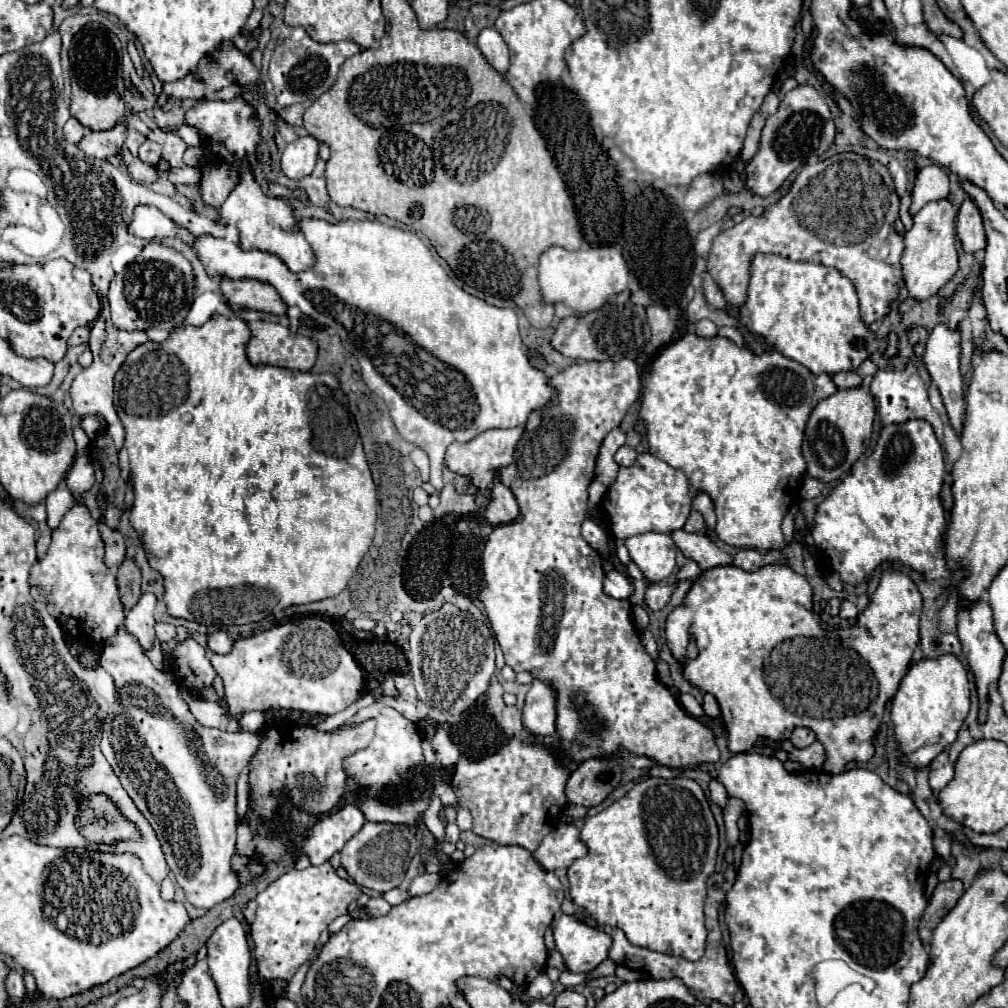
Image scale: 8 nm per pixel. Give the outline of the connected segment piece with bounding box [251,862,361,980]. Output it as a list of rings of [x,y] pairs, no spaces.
[[[323,862],[319,866],[309,866],[305,870],[289,870],[283,876],[279,876],[275,882],[271,882],[263,892],[257,894],[257,918],[251,924],[251,938],[255,942],[255,960],[261,980],[291,980],[297,968],[307,962],[319,942],[321,932],[335,920],[339,914],[347,912],[347,906],[357,900],[361,894],[361,888],[351,882],[337,876],[331,862]]]

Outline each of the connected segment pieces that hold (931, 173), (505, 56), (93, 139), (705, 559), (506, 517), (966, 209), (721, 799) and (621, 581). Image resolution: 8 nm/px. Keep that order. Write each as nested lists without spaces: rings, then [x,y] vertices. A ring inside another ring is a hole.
[[[927,166],[919,170],[913,186],[913,204],[911,204],[911,216],[917,214],[929,200],[943,200],[949,194],[949,180],[947,174],[939,166]]]
[[[485,28],[481,30],[477,38],[477,48],[485,56],[485,60],[499,72],[505,74],[509,68],[509,50],[507,44],[503,42],[501,34],[495,28]]]
[[[121,118],[109,130],[99,130],[99,132],[87,130],[83,140],[79,142],[79,148],[93,158],[109,158],[121,152],[125,138],[127,138],[127,126],[125,126],[125,118]]]
[[[677,530],[671,534],[671,538],[681,548],[681,552],[701,564],[703,570],[733,562],[733,558],[727,556],[719,546],[715,546],[705,534],[687,534],[683,530]]]
[[[497,482],[491,488],[491,502],[485,508],[487,522],[493,526],[499,526],[499,524],[513,522],[517,516],[519,516],[519,506],[513,492],[501,482]]]
[[[965,198],[965,202],[959,208],[959,214],[957,214],[957,236],[963,244],[963,250],[969,254],[983,250],[987,244],[981,214],[969,198]]]
[[[711,780],[711,782],[709,782],[709,794],[711,794],[711,800],[713,800],[715,804],[719,804],[721,808],[725,808],[729,796],[727,796],[725,786],[723,786],[719,780]]]
[[[611,570],[605,576],[605,592],[611,598],[631,598],[635,592],[633,580],[619,570]]]

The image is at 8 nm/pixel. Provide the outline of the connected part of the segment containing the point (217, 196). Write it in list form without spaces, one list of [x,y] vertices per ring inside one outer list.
[[[207,162],[201,176],[201,194],[207,206],[221,206],[229,192],[239,184],[239,174],[233,166],[221,162]]]

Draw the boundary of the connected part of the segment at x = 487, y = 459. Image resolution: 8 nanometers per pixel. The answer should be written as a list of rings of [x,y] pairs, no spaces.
[[[521,426],[507,428],[507,430],[499,430],[499,428],[485,430],[477,438],[469,440],[465,444],[459,444],[459,442],[451,444],[447,448],[447,454],[445,454],[445,464],[453,472],[469,476],[477,488],[489,488],[491,482],[493,482],[493,478],[495,478],[495,474],[497,474],[497,470],[503,468],[503,466],[507,466],[507,464],[511,464],[513,452],[515,452],[515,446],[517,446],[521,434],[523,434]]]

